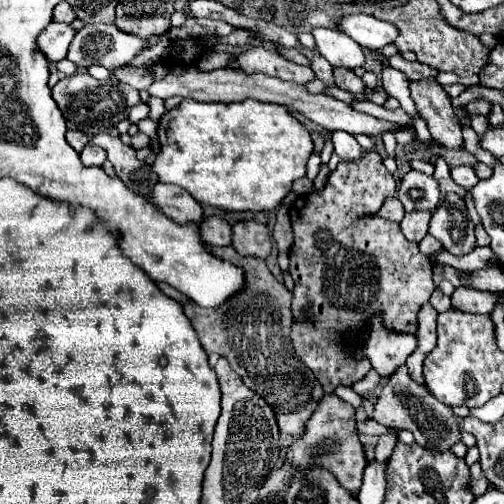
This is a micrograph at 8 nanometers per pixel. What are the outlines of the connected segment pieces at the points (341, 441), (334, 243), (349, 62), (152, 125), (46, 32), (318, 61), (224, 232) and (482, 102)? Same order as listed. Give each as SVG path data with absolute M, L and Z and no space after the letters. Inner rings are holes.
M325 395L323 403L319 403L317 411L307 421L307 431L291 445L287 453L287 463L283 467L287 473L285 485L289 485L295 467L323 467L329 469L345 489L357 495L365 469L365 457L359 435L355 433L355 423L355 409L349 403L339 399L337 395Z
M367 151L361 161L341 161L339 167L329 175L323 189L297 197L289 207L291 227L295 235L295 243L289 251L291 267L289 273L295 281L293 289L293 315L295 327L291 331L293 349L299 359L313 371L319 379L323 393L333 393L335 387L345 385L351 387L355 381L363 379L371 363L367 359L355 363L349 355L349 349L343 347L341 337L347 329L361 329L369 317L383 313L383 321L389 329L401 333L417 331L417 313L421 305L429 303L433 285L433 269L431 261L419 251L417 243L411 243L403 237L399 223L381 219L377 211L381 209L387 197L395 195L395 179L385 169L381 155L375 151Z
M313 29L311 31L319 53L333 65L333 67L361 67L365 63L363 49L347 35L341 35L335 29Z
M147 117L137 124L141 132L145 133L151 140L157 138L158 122ZM156 136L156 138L154 138Z
M49 23L39 33L39 49L47 55L49 61L61 61L67 55L67 49L75 37L75 31L67 23Z
M301 47L301 53L309 59L311 69L315 71L319 79L323 79L325 83L333 83L333 67L319 53L315 53L313 49L305 49L305 47Z
M205 217L203 223L199 225L201 229L201 237L207 245L215 245L215 247L227 247L231 245L231 225L221 219L221 217Z
M473 99L471 103L467 103L465 107L463 107L463 111L467 113L467 115L483 115L483 117L489 117L491 115L491 103L487 101L487 99Z

